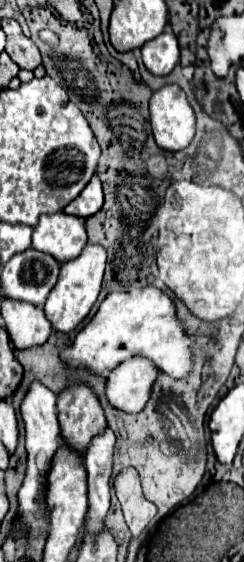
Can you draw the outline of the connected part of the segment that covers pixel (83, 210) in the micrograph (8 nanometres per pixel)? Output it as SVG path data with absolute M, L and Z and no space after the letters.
M92 176L92 180L88 182L88 188L84 188L84 192L80 192L80 196L72 200L72 204L64 208L64 212L78 218L88 218L96 214L102 208L102 204L104 204L104 196L102 196L100 180L98 176Z

